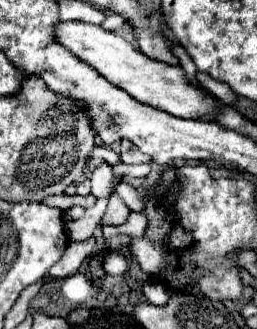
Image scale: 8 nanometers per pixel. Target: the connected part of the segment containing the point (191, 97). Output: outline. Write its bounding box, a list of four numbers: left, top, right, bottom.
[55,22,219,120]

